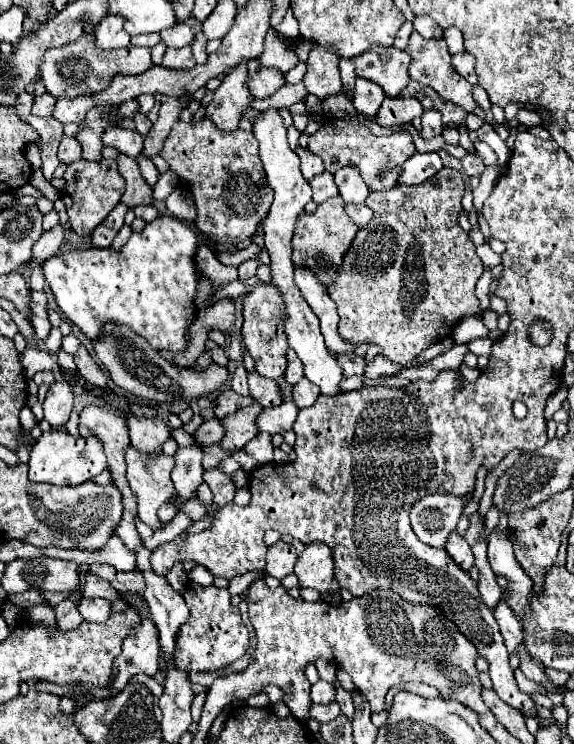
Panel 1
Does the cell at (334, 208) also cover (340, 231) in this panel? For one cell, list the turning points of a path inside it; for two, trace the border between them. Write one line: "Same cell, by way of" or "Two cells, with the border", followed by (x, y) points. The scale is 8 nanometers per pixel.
Same cell, by way of (330, 220)

